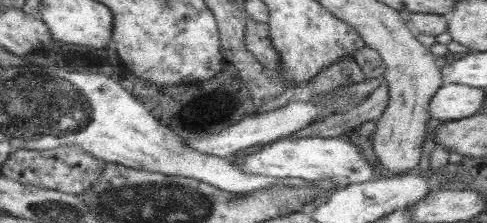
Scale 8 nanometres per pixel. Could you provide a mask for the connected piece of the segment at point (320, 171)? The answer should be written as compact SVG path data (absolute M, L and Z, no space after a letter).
M305 137L294 140L284 138L242 159L233 156L233 161L248 176L268 176L278 180L302 179L310 182L329 179L338 187L346 187L374 179L372 166L366 161L366 156L356 146L356 142L339 137Z

